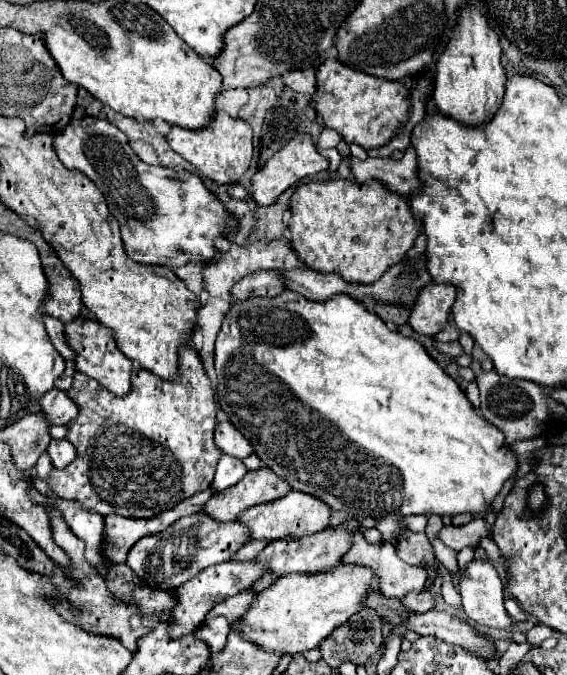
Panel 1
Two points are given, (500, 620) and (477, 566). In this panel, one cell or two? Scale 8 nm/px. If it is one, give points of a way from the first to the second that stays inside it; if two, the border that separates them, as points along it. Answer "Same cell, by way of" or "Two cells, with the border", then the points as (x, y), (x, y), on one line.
Same cell, by way of (492, 590)

